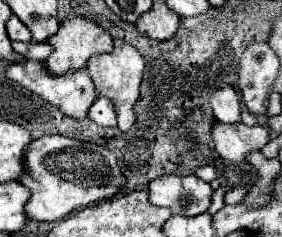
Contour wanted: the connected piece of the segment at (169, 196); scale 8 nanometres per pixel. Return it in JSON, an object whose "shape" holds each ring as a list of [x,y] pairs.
{"shape":[[[189,174],[189,176],[161,176],[149,184],[149,202],[153,206],[169,208],[173,214],[183,214],[183,216],[197,216],[197,214],[207,212],[207,208],[211,204],[211,194],[213,194],[213,188],[193,174]]]}

